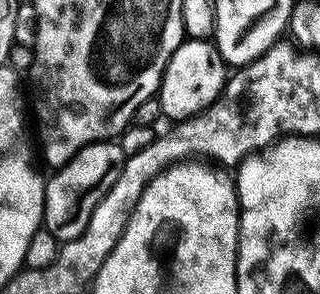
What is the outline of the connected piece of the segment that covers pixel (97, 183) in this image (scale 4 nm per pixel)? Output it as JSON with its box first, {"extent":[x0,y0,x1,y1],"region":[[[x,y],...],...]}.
{"extent":[43,142,125,242],"region":[[[102,142],[99,144],[89,144],[83,150],[79,150],[75,154],[75,158],[71,158],[61,168],[56,169],[45,181],[45,219],[43,221],[44,231],[50,232],[52,236],[59,242],[66,240],[74,240],[79,234],[83,234],[83,230],[87,226],[87,221],[91,219],[91,213],[95,210],[95,206],[99,206],[99,202],[103,198],[103,194],[107,194],[107,190],[111,190],[111,186],[119,178],[119,170],[123,170],[125,165],[125,151],[117,142]]]}

